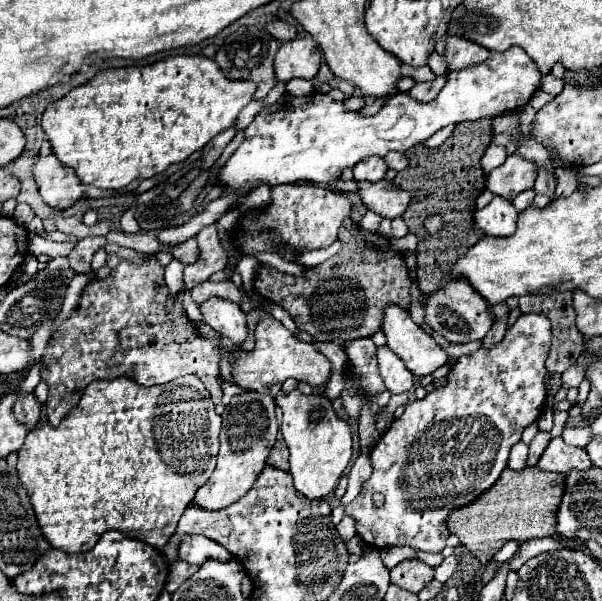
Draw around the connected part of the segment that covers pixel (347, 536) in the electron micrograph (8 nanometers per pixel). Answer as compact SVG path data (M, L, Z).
M344 517L338 525L336 525L336 531L340 535L340 539L344 543L348 543L352 537L354 537L354 519L352 517Z

